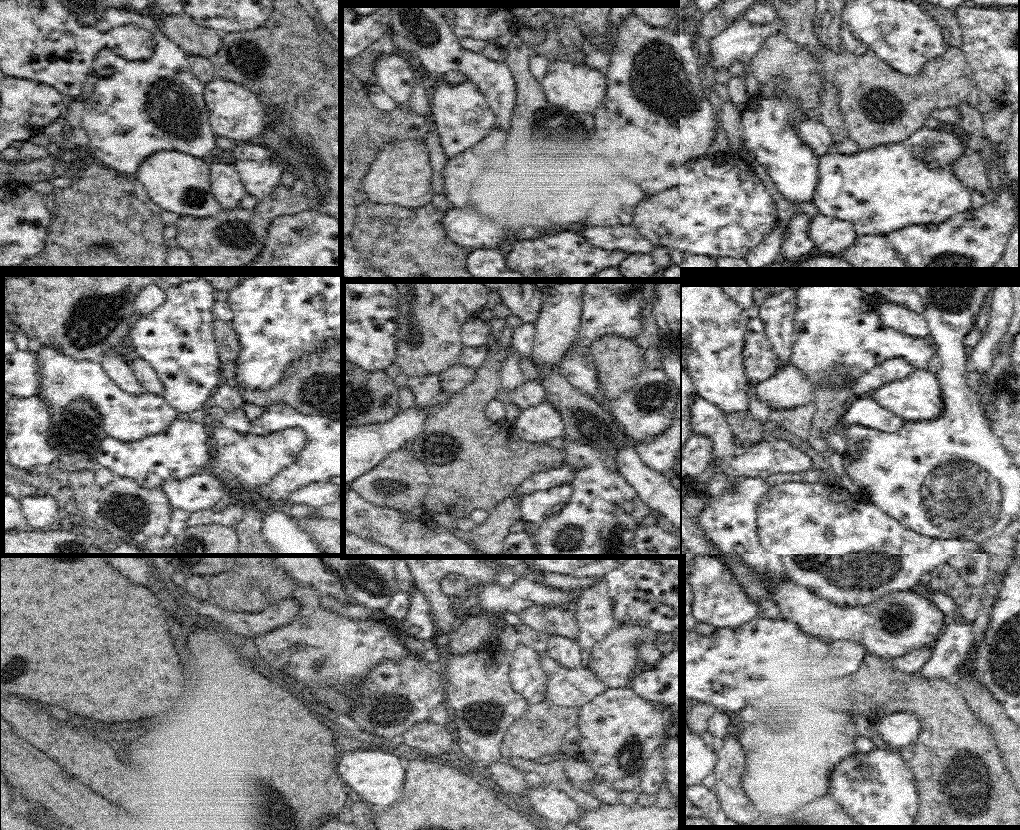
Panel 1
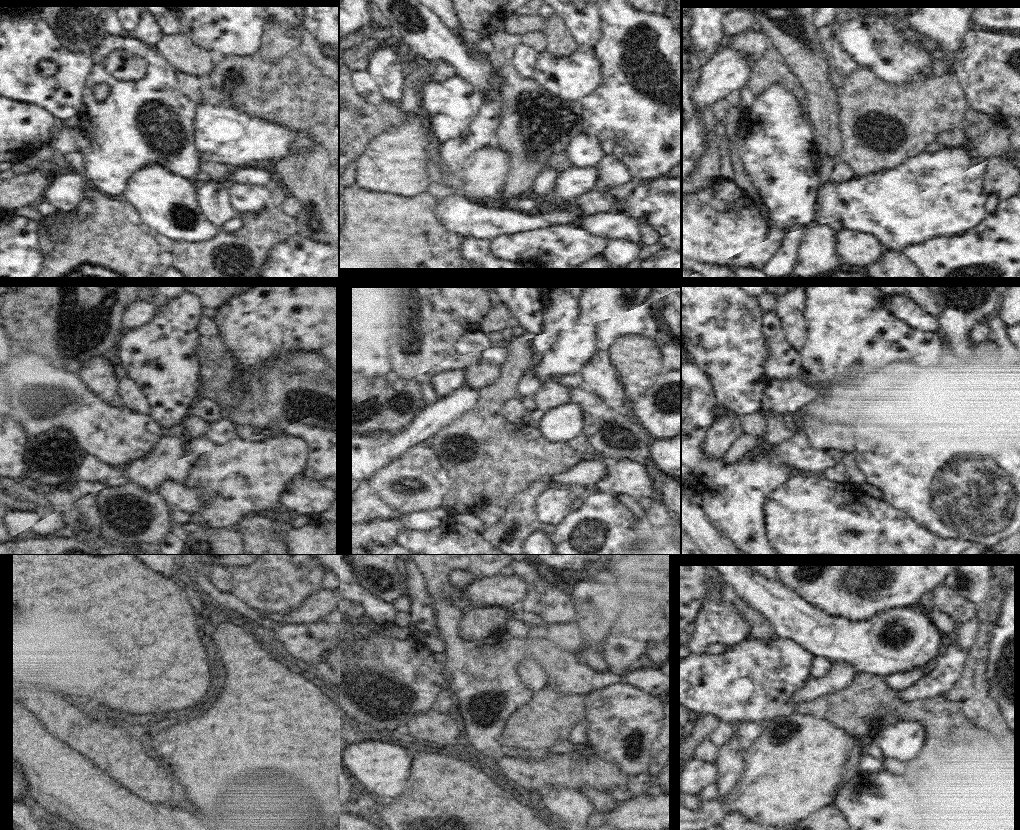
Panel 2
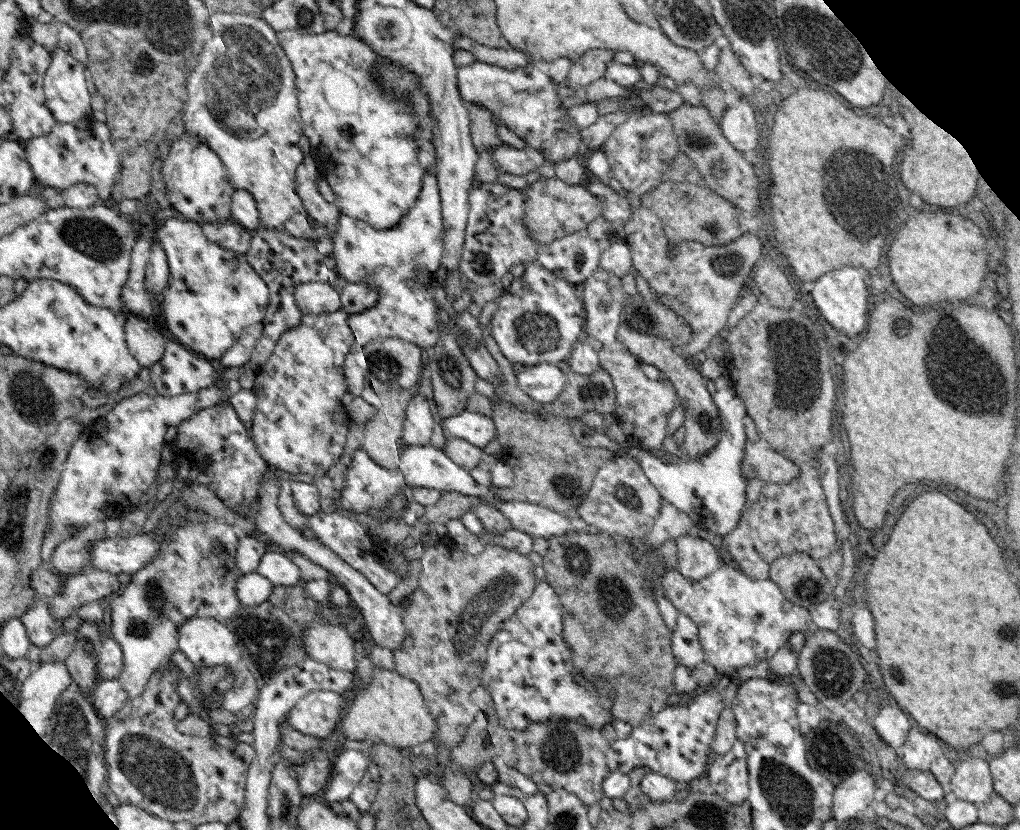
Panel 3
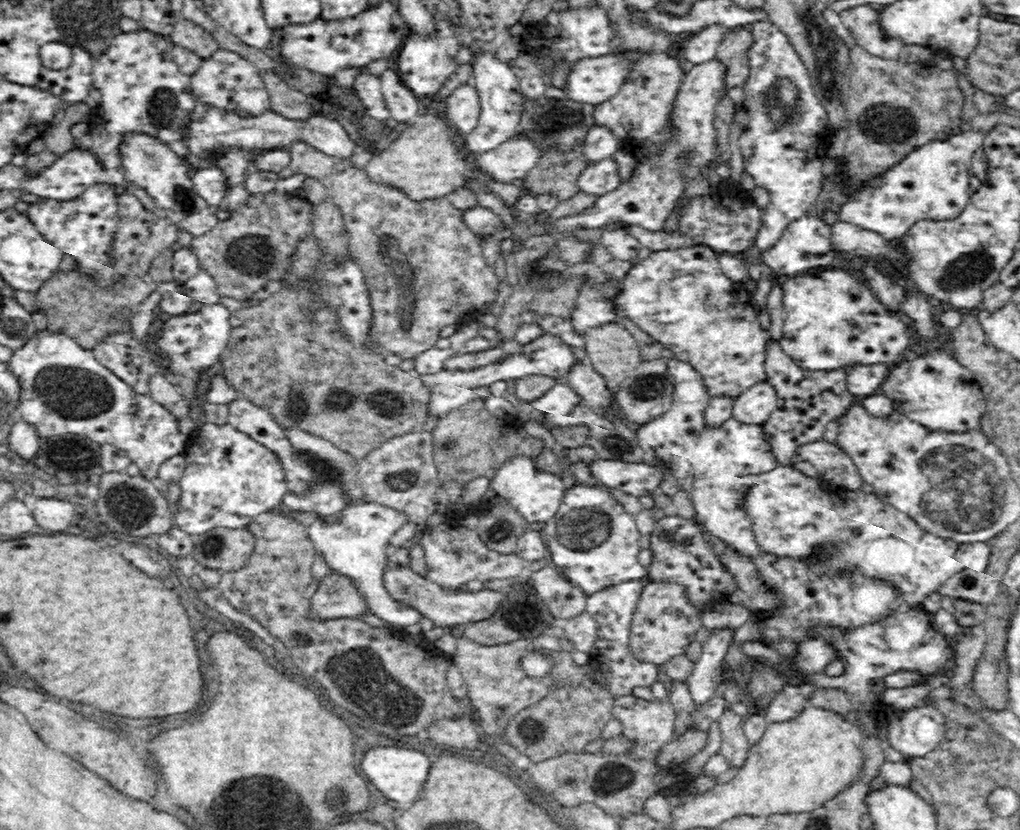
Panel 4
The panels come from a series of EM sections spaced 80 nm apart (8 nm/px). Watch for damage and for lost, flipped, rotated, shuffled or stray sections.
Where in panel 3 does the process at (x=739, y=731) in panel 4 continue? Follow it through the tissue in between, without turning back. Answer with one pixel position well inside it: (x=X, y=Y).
(x=590, y=66)

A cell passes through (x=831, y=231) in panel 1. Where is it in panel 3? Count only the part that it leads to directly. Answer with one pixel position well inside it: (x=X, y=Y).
(x=146, y=345)

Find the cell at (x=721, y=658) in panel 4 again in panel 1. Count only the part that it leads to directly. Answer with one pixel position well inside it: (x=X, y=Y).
(x=719, y=602)

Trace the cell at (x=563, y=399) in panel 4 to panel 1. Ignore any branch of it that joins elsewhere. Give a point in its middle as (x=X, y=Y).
(x=543, y=423)

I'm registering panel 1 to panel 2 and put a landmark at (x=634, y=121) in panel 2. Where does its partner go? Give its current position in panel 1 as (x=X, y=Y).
(x=649, y=135)

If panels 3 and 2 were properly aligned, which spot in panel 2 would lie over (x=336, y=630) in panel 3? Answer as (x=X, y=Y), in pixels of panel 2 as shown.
(x=503, y=177)

